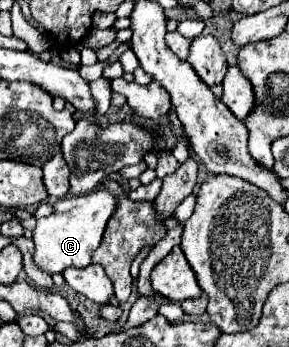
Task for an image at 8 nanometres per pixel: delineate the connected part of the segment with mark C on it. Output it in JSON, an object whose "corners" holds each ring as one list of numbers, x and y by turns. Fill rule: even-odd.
{"corners":[[92,191,88,195,66,195,54,203,54,211,48,217,36,219,34,227,34,263,54,275,68,267,86,267,90,257,102,241,104,227,116,211,116,197,108,191]]}

